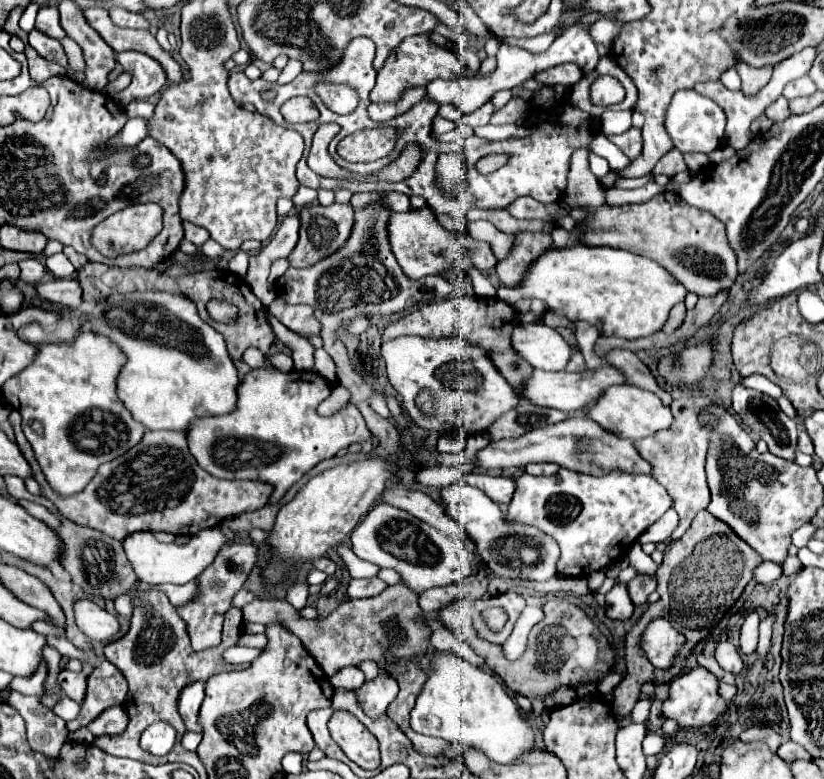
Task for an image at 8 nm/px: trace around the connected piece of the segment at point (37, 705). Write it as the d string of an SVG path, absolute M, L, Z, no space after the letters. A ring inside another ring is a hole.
M11 693L7 703L15 707L25 719L31 749L41 751L47 757L57 757L69 735L65 721L57 717L51 709L43 707L41 697L25 697Z

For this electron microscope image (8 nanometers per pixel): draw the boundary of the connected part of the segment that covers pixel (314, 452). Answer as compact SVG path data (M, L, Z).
M277 369L251 371L239 385L239 409L223 417L195 421L195 425L191 425L191 429L187 431L189 449L197 463L219 479L257 479L275 485L268 504L277 503L285 495L285 491L319 461L335 457L339 449L345 449L351 443L365 443L373 437L365 425L363 415L353 403L347 403L331 417L321 417L317 413L317 407L329 395L331 385L315 371L289 371L289 373Z

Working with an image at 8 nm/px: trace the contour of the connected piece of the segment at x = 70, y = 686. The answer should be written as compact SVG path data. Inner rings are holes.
M61 671L59 673L59 683L63 687L63 693L71 697L77 703L83 703L85 687L87 687L87 677L85 673L73 673L73 671Z

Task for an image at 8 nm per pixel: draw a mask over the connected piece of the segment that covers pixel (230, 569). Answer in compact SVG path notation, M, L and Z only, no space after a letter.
M231 543L231 545L227 545L227 549L223 549L223 553L219 553L215 563L197 577L199 595L193 601L189 601L187 605L177 607L179 617L187 625L187 633L189 633L189 639L191 639L191 645L195 651L203 651L203 649L209 649L209 647L215 647L221 643L223 617L231 609L231 601L233 601L235 593L243 589L243 583L255 563L257 563L257 549L253 545Z

